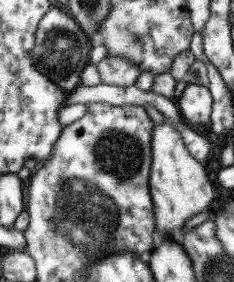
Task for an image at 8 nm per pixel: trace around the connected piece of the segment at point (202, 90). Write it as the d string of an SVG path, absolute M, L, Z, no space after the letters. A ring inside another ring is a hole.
M187 83L181 95L175 100L179 114L188 126L201 130L205 124L209 124L212 98L208 87Z

